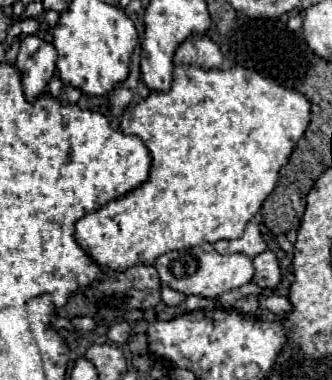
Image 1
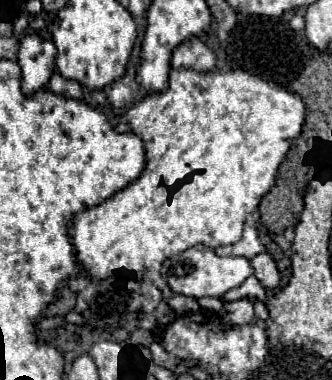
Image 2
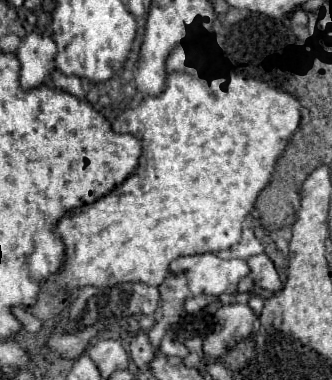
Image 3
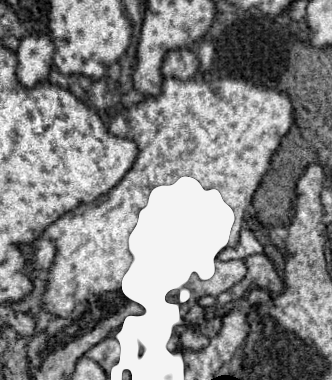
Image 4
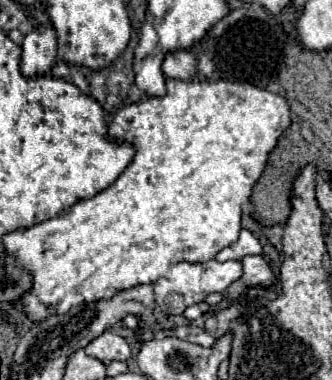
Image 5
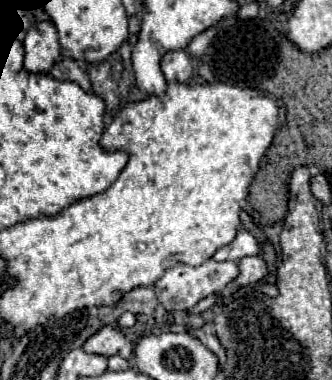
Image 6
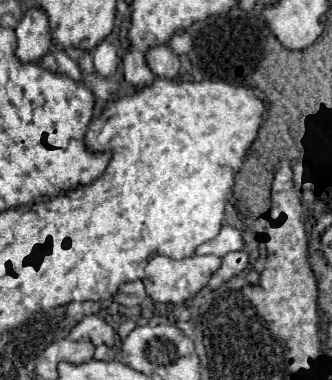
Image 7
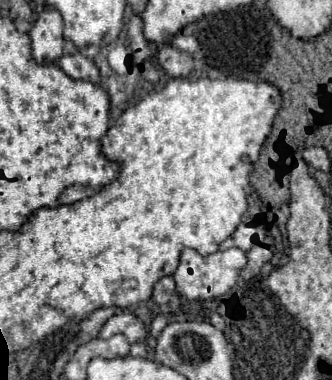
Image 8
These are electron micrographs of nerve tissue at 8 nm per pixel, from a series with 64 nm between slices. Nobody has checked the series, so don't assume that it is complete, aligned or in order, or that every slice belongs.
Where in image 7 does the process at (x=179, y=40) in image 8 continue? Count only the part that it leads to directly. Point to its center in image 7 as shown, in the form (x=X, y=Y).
(x=181, y=43)

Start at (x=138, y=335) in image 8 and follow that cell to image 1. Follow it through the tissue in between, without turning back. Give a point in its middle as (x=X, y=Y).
(x=110, y=361)

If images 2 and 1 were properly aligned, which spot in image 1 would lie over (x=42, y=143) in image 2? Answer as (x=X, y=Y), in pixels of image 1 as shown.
(x=42, y=143)

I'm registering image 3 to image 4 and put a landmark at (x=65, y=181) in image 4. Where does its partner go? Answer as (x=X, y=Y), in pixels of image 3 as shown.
(x=66, y=178)

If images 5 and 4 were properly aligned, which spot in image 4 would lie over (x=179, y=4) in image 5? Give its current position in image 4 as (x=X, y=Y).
(x=176, y=5)

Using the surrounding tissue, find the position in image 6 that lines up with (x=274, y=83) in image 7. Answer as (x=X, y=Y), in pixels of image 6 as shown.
(x=284, y=87)

